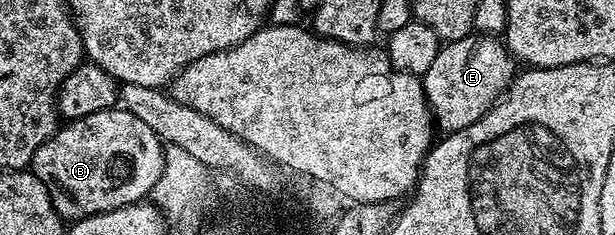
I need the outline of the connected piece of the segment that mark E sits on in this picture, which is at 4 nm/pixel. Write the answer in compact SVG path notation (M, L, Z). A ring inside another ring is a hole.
M470 36L445 42L423 75L425 99L442 131L462 130L482 118L508 90L515 77L515 59L497 36Z

